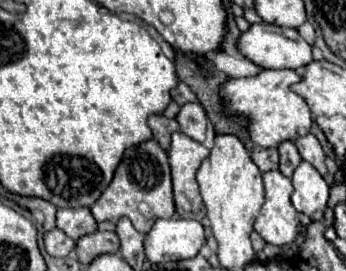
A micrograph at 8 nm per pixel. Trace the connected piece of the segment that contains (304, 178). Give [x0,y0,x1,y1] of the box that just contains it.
[292,160,330,220]

